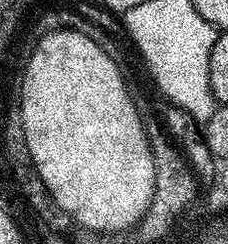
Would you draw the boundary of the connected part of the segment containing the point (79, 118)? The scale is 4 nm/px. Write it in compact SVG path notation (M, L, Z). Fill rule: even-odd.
M62 28L54 33L48 33L35 48L35 52L25 61L26 73L22 76L22 113L24 138L27 139L28 150L31 154L33 171L36 176L42 179L42 184L46 187L46 192L53 203L60 202L63 208L69 208L70 212L78 216L80 220L95 226L96 228L119 228L124 224L129 224L134 217L150 205L150 199L154 193L154 159L150 153L150 143L146 137L146 131L142 125L143 113L138 112L134 105L134 100L130 97L130 88L126 85L126 80L122 77L119 61L112 59L91 38L86 38L84 34L77 33L76 30Z

